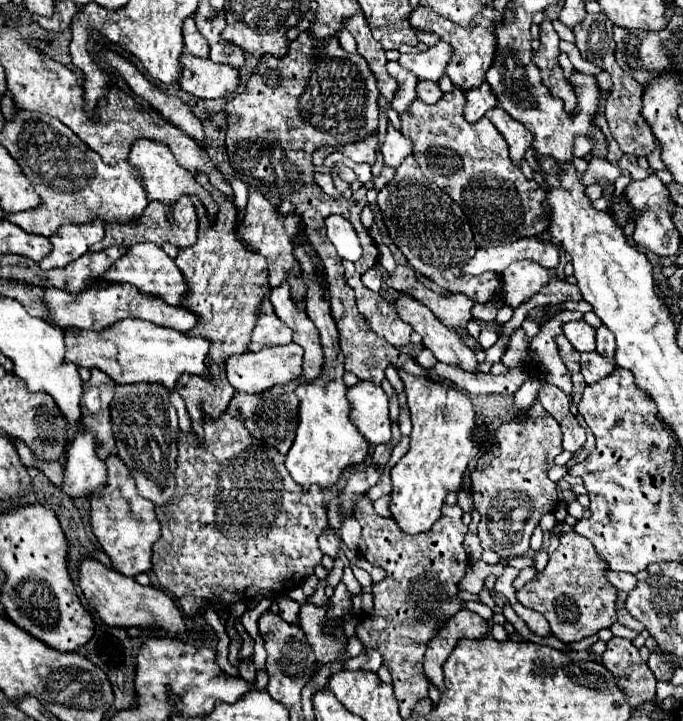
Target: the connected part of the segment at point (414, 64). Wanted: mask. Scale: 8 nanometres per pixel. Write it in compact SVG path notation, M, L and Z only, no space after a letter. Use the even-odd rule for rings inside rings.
M439 41L437 45L429 47L425 53L401 55L399 65L415 73L419 79L437 81L445 73L445 67L449 65L451 55L453 55L453 47L445 41Z

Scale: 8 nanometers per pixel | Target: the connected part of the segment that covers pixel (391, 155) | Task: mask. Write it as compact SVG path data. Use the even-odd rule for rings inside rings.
M389 125L389 127L387 127L385 141L383 141L383 147L381 147L385 165L389 165L389 167L399 167L399 165L403 163L403 159L411 155L411 149L413 149L411 139L403 137L401 131L397 131L393 125Z

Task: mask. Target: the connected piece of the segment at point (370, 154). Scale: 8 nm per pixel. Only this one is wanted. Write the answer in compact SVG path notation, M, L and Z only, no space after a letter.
M369 135L363 141L355 143L355 161L357 163L369 163L375 165L375 153L379 147L379 135Z

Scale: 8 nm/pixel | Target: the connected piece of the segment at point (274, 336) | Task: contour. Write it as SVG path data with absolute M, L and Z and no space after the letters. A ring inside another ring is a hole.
M265 299L257 313L257 325L253 329L249 351L261 351L263 347L285 345L291 339L293 339L293 333L289 331L289 327L285 327L285 323L281 323L281 319L277 319L273 305Z

